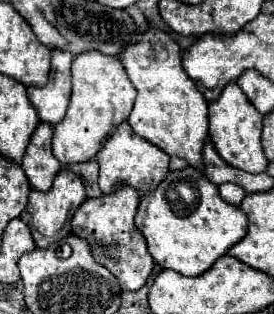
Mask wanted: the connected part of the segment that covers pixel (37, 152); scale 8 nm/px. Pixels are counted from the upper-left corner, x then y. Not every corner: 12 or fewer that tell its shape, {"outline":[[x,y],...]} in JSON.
{"outline":[[40,122],[22,160],[34,190],[50,190],[60,162],[52,126]]}

